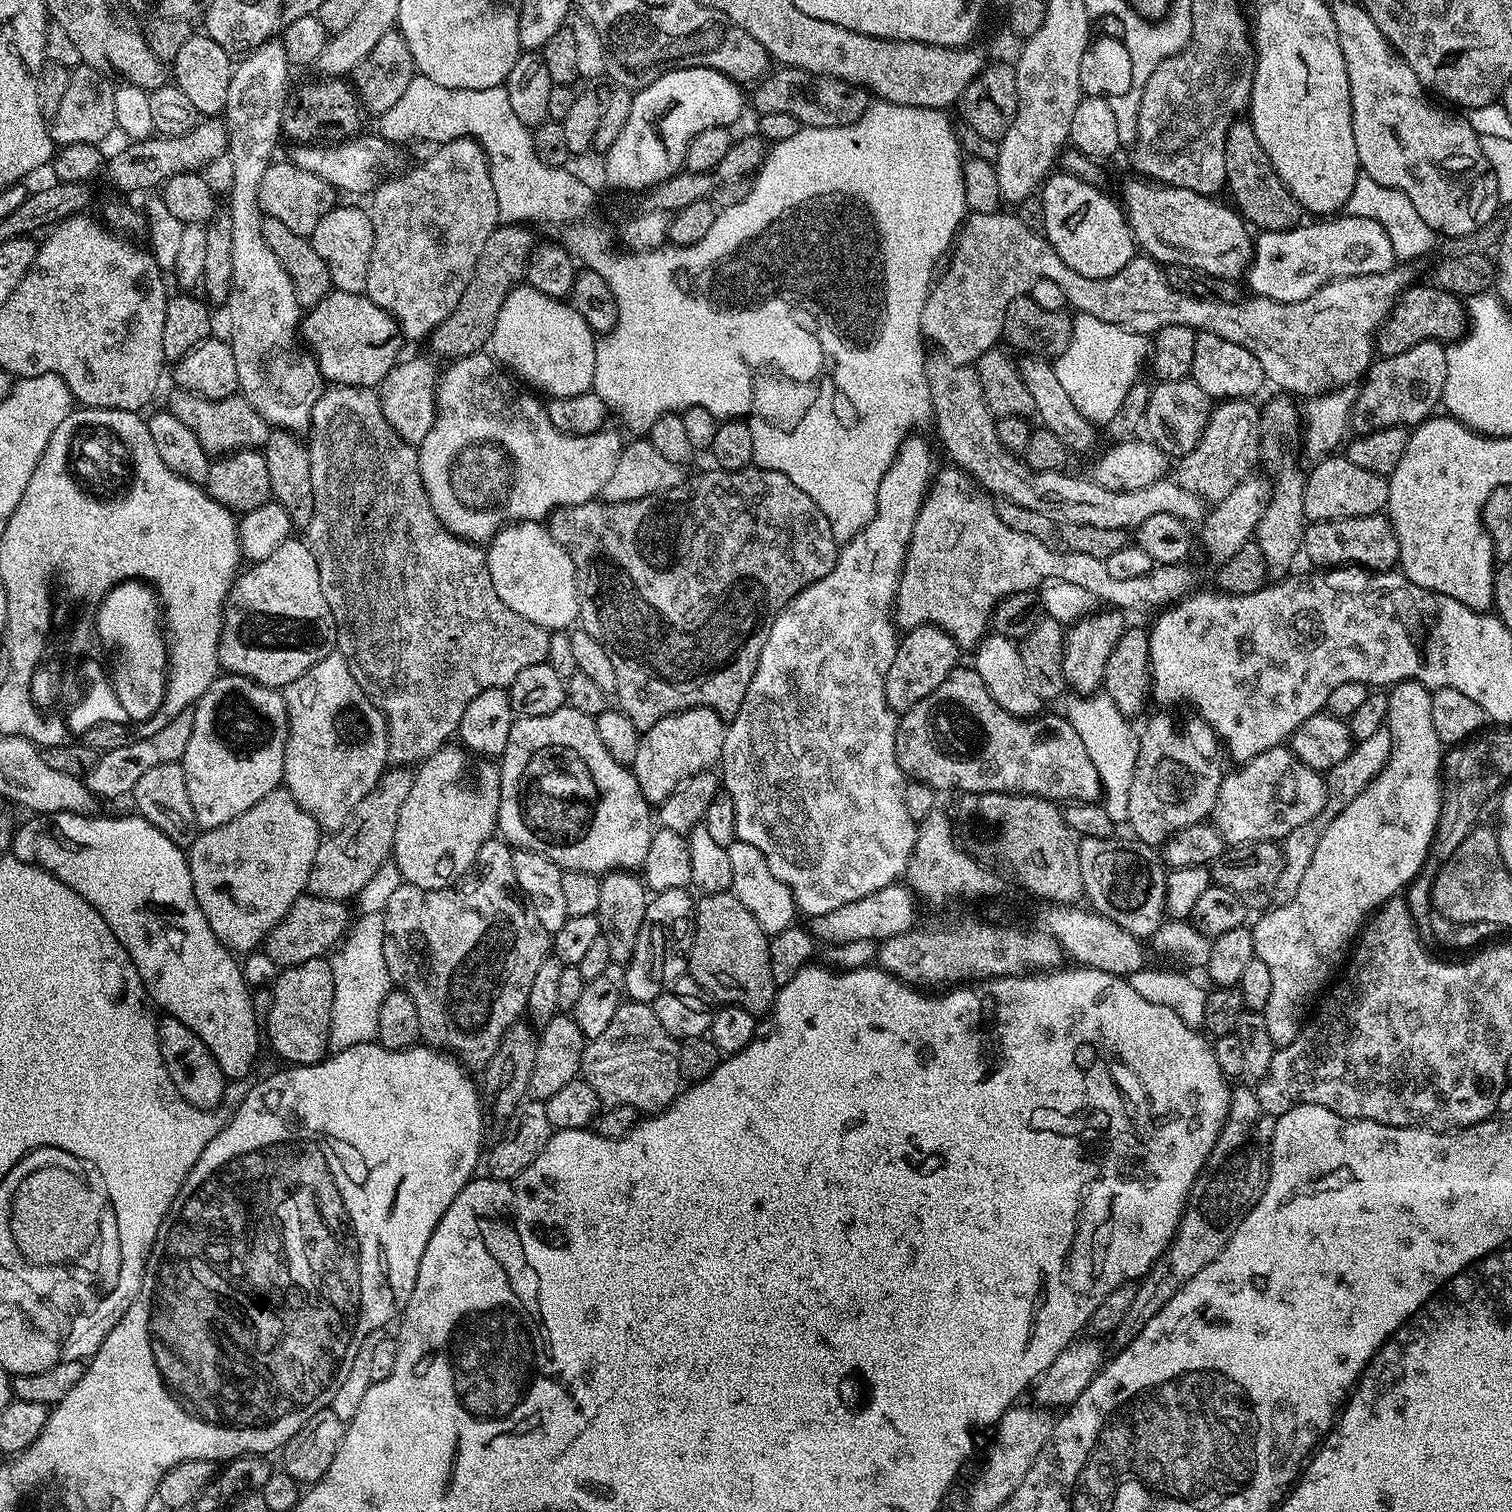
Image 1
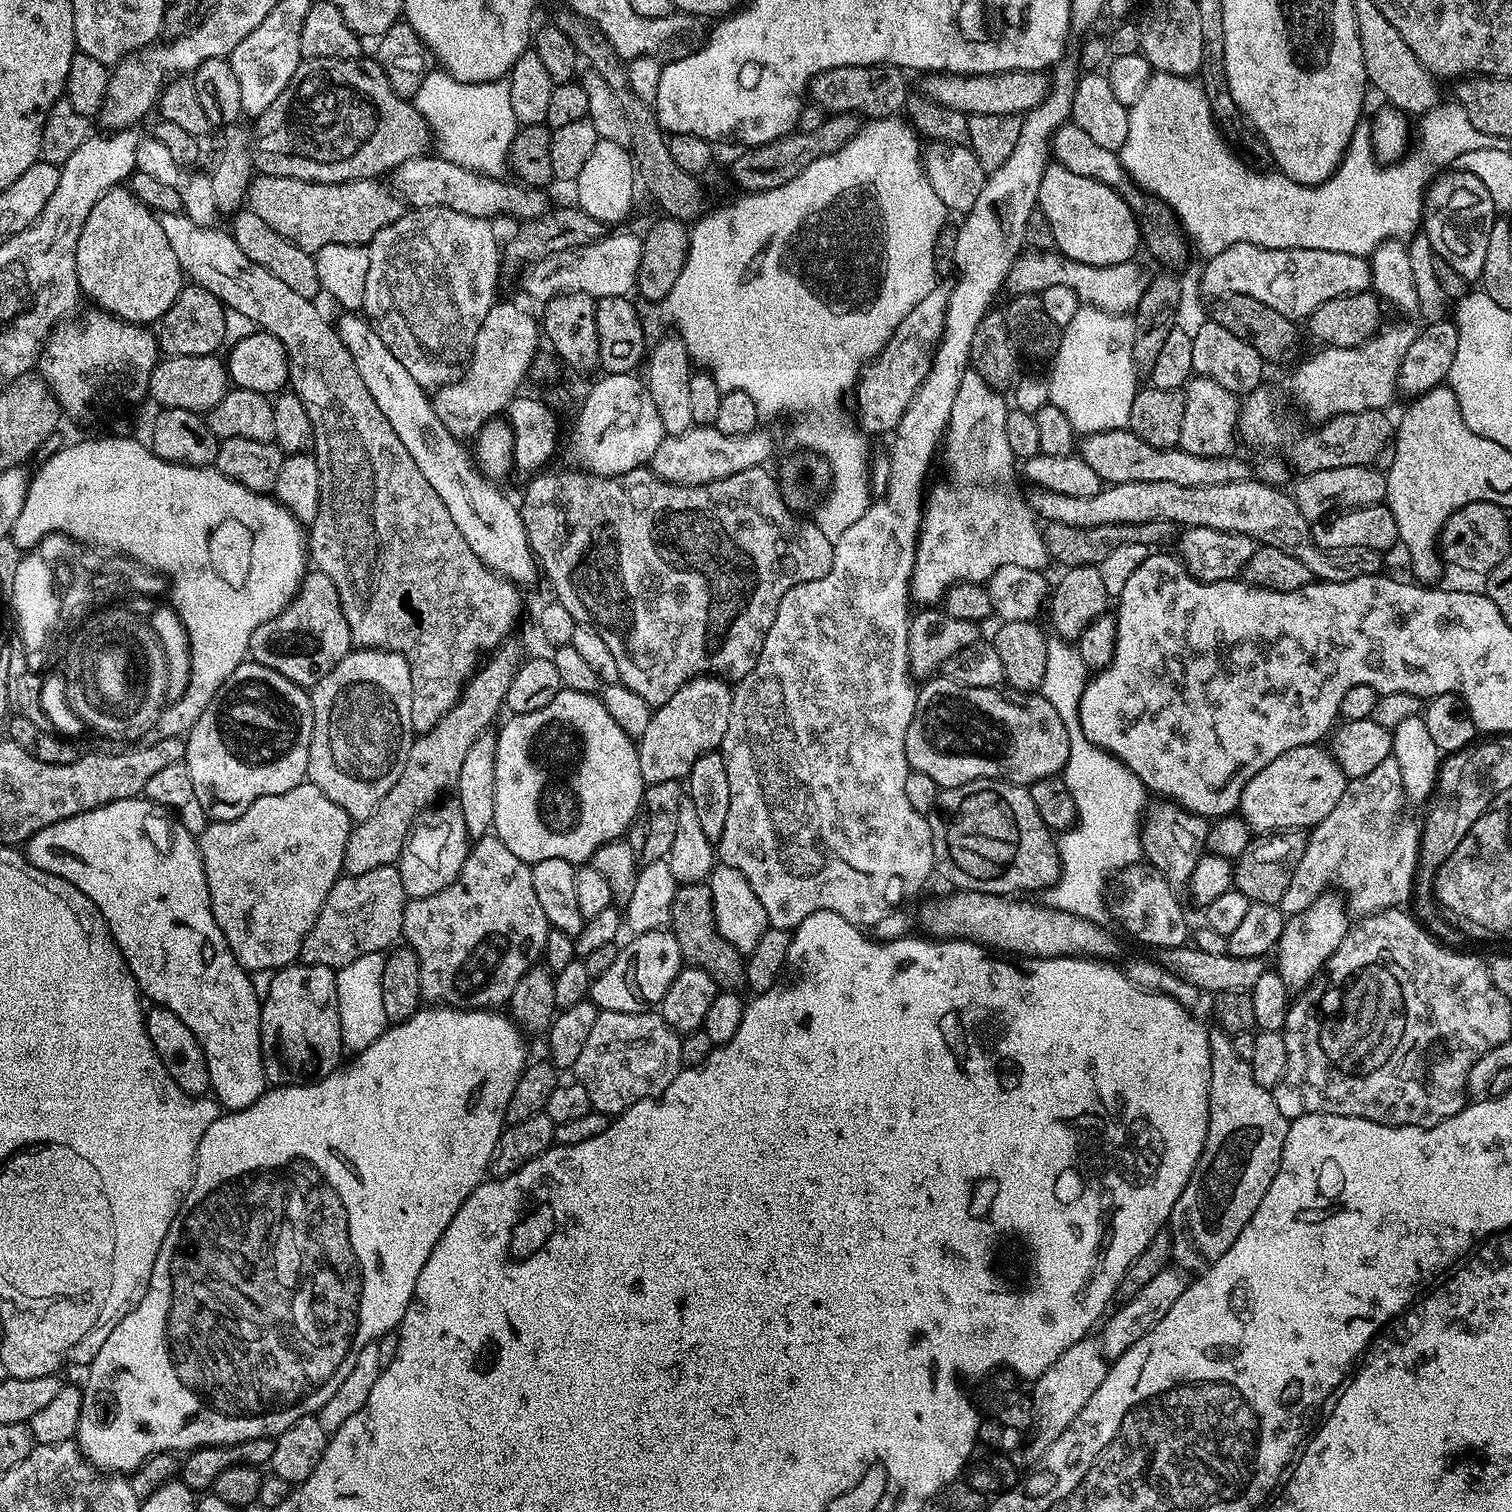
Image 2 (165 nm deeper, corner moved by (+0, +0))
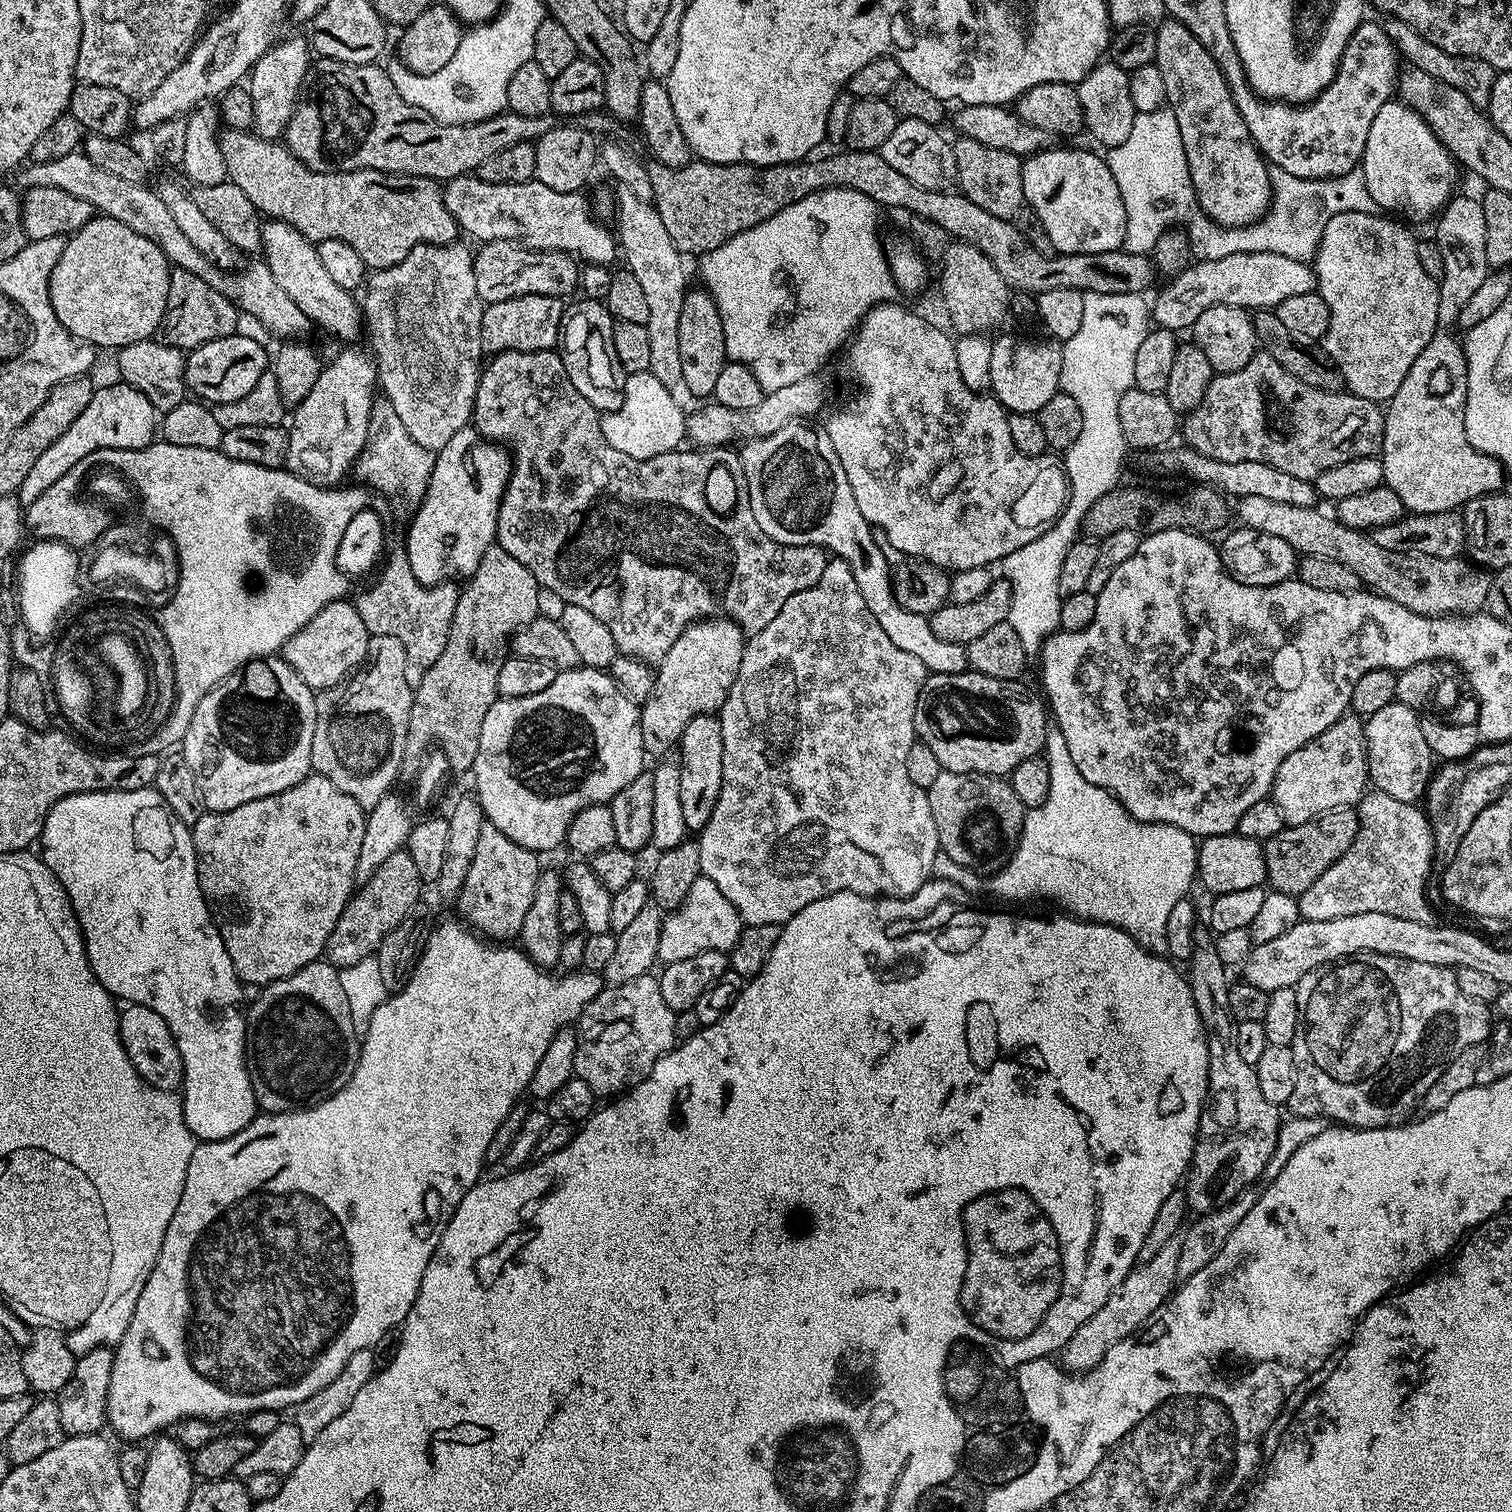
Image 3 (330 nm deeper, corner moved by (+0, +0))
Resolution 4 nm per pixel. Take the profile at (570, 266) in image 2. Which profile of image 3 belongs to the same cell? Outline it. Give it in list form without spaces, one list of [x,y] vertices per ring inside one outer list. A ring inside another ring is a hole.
[[[510,240],[481,243],[472,257],[474,282],[485,305],[519,296],[567,297],[567,292],[578,284],[576,264],[577,261],[566,252],[537,252],[535,248],[526,248]]]

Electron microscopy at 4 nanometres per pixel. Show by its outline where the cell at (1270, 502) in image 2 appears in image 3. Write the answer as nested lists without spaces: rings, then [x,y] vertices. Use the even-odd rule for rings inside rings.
[[[1239,497],[1234,508],[1241,525],[1266,534],[1275,534],[1290,542],[1300,556],[1331,558],[1350,566],[1358,574],[1361,585],[1373,592],[1414,610],[1414,614],[1423,616],[1454,616],[1481,611],[1488,603],[1492,576],[1483,567],[1469,562],[1460,556],[1450,558],[1430,558],[1429,556],[1411,556],[1394,550],[1382,550],[1371,535],[1354,530],[1340,520],[1320,512],[1319,507],[1290,506],[1283,502],[1274,502],[1267,498]],[[1465,560],[1465,561],[1464,561]],[[1468,563],[1468,564],[1467,564]]]

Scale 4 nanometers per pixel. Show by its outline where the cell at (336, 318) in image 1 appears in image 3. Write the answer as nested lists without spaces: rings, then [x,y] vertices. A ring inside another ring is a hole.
[[[227,336],[226,338],[218,338],[214,342],[206,342],[202,346],[191,349],[187,353],[184,361],[184,386],[185,389],[195,399],[201,402],[207,402],[209,405],[225,404],[226,402],[238,402],[238,398],[242,398],[249,390],[254,390],[254,386],[258,383],[258,378],[262,378],[262,374],[269,371],[270,368],[270,352],[263,344],[259,344],[251,338],[242,336]]]

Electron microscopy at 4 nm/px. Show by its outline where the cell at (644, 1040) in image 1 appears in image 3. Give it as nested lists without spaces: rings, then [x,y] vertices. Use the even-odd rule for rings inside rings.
[[[645,974],[634,978],[625,984],[605,987],[604,991],[598,994],[598,998],[594,998],[594,1002],[590,1002],[584,1007],[584,1013],[580,1015],[578,1027],[575,1029],[576,1034],[576,1057],[574,1058],[575,1079],[586,1082],[586,1086],[590,1086],[590,1090],[598,1098],[616,1098],[621,1094],[636,1088],[650,1074],[650,1070],[654,1070],[654,1062],[658,1062],[658,1058],[662,1058],[666,1053],[672,1051],[678,1043],[675,1032],[676,1013],[670,1010],[670,1006],[666,1006],[665,1000],[662,998],[662,990],[660,989],[659,979],[655,975]]]

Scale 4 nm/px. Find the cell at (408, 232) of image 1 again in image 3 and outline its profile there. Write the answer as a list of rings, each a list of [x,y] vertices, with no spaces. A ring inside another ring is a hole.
[[[460,243],[419,244],[414,246],[414,250],[410,250],[410,254],[406,254],[406,258],[402,258],[397,264],[389,268],[375,269],[367,277],[366,287],[363,289],[363,292],[365,291],[364,300],[362,296],[362,320],[366,325],[366,336],[368,332],[369,338],[372,339],[370,352],[376,365],[379,391],[384,391],[381,392],[383,399],[388,400],[390,406],[394,406],[394,411],[398,414],[398,418],[402,418],[402,426],[406,426],[406,431],[410,433],[410,438],[414,438],[414,442],[418,442],[418,446],[428,449],[433,454],[439,452],[442,446],[446,446],[446,442],[450,442],[450,438],[454,438],[454,434],[458,434],[458,430],[469,427],[472,419],[474,398],[480,385],[480,373],[482,371],[482,359],[480,360],[480,356],[483,357],[485,355],[484,347],[482,346],[482,314],[486,305],[480,299],[478,285],[474,282],[473,249],[471,247],[468,249],[466,245]]]

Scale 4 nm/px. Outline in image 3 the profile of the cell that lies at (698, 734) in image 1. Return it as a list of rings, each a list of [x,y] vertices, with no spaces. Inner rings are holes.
[[[709,618],[696,621],[678,638],[678,642],[674,642],[674,646],[670,646],[670,654],[666,654],[655,669],[652,696],[639,705],[642,742],[649,757],[660,758],[671,753],[679,745],[682,730],[686,730],[694,718],[719,713],[730,694],[730,686],[734,686],[734,678],[738,678],[745,643],[746,633],[733,620]]]

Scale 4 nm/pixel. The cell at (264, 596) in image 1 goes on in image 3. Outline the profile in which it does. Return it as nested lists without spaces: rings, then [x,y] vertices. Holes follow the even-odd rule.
[[[348,598],[335,600],[322,606],[302,630],[284,643],[282,659],[291,666],[294,674],[298,674],[298,678],[302,678],[302,682],[306,682],[306,686],[314,690],[334,688],[367,661],[369,639],[366,622],[362,622],[362,614],[358,614],[355,603]]]

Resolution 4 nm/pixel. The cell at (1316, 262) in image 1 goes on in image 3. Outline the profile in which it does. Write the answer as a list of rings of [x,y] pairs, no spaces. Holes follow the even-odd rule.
[[[1251,252],[1192,262],[1166,284],[1157,294],[1156,301],[1151,301],[1151,319],[1162,328],[1188,330],[1198,314],[1202,314],[1202,310],[1210,310],[1210,306],[1221,304],[1249,310],[1275,310],[1286,298],[1313,291],[1318,281],[1311,263],[1286,258],[1286,254]]]

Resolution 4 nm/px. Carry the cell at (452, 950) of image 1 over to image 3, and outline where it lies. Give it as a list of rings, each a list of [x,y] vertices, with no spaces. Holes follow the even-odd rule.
[[[485,822],[482,832],[478,834],[474,862],[470,862],[470,870],[466,870],[466,878],[454,900],[454,903],[460,907],[459,919],[467,927],[483,934],[493,942],[515,941],[522,930],[522,922],[526,918],[526,913],[530,911],[530,901],[534,899],[536,879],[542,871],[540,860],[541,857],[537,853],[530,851],[529,848],[518,846],[518,842],[506,838],[506,834],[498,830],[498,826]]]

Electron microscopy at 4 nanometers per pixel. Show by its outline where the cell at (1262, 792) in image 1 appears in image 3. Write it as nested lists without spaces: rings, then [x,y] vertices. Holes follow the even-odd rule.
[[[1345,714],[1338,722],[1334,722],[1334,726],[1322,730],[1318,738],[1306,742],[1306,746],[1298,746],[1294,754],[1286,754],[1286,758],[1282,758],[1282,766],[1278,766],[1278,774],[1272,783],[1270,798],[1276,803],[1278,810],[1282,810],[1285,825],[1310,822],[1310,818],[1323,812],[1335,812],[1338,808],[1359,805],[1370,784],[1364,725],[1365,721],[1361,717]]]

